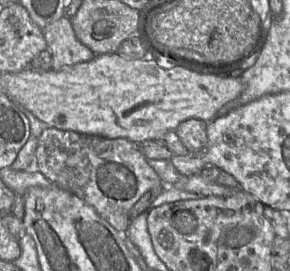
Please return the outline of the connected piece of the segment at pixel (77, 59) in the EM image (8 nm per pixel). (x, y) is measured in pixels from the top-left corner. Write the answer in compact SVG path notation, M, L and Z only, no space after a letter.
M65 16L48 24L43 29L43 34L47 48L52 54L53 70L90 61L96 56L92 50L78 40L70 19Z

